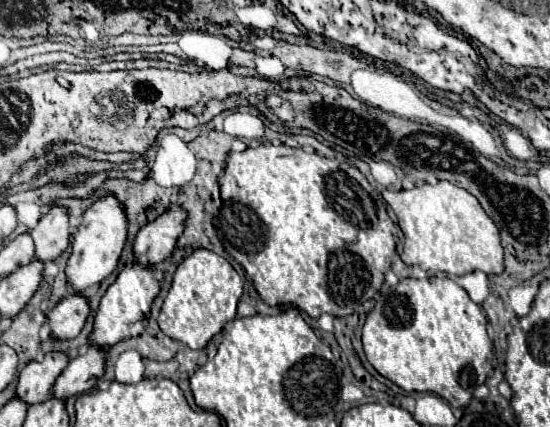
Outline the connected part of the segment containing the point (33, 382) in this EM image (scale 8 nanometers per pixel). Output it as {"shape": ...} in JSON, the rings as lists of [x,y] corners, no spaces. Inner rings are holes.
{"shape":[[[61,352],[45,354],[43,362],[37,362],[37,360],[29,362],[19,374],[17,398],[23,400],[27,406],[49,400],[53,382],[61,374],[61,370],[67,366],[67,362],[69,358]]]}

